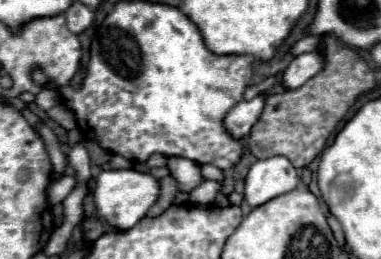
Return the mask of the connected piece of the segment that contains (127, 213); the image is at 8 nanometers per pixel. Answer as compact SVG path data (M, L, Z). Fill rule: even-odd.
M134 169L102 171L96 177L92 197L96 205L96 215L102 221L106 221L110 227L126 231L126 229L132 229L148 213L148 209L156 203L156 199L160 197L160 185L152 175L140 173Z

